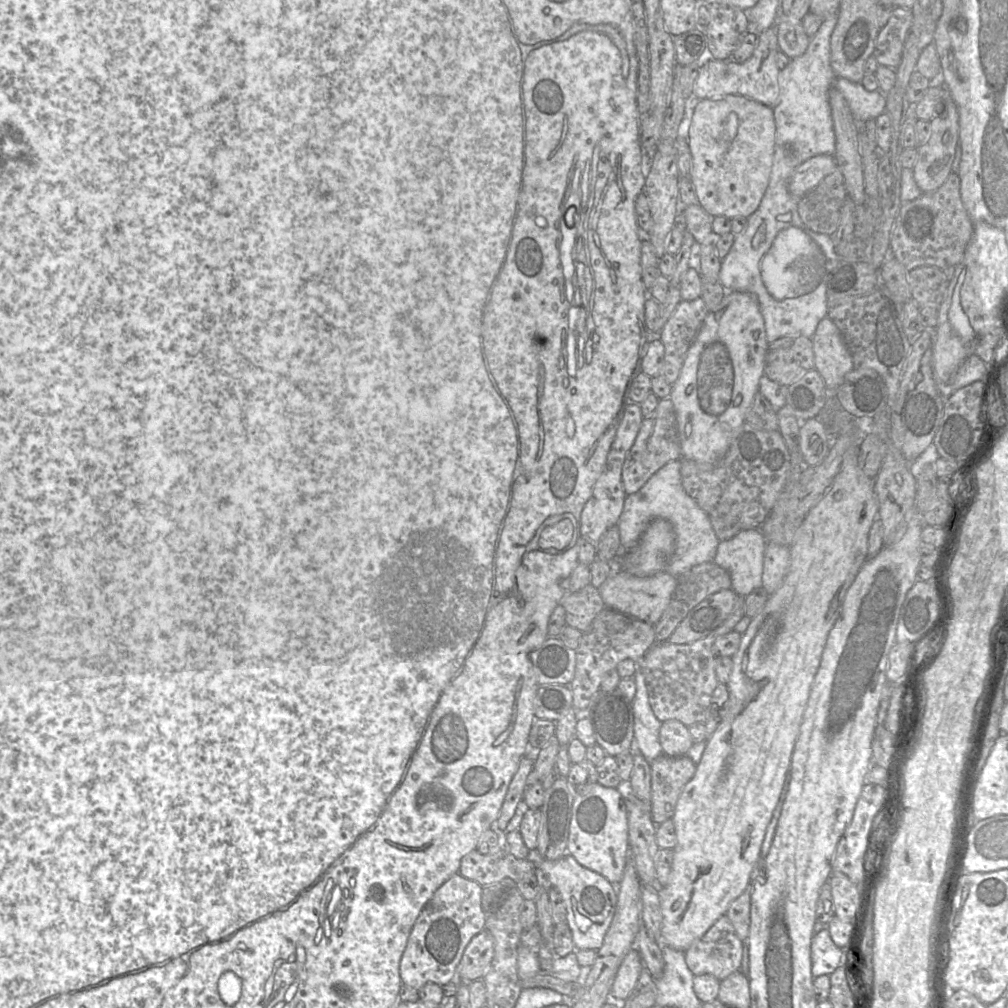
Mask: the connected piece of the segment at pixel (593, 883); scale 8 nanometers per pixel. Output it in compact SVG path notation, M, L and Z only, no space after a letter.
M534 849L529 850L528 859L534 862L544 883L561 895L575 949L599 950L615 913L619 884L612 884L601 874L580 865L569 853L556 860L547 860Z

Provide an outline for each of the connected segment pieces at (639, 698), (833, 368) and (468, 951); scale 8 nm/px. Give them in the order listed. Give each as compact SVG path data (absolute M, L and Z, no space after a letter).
M641 670L633 676L636 693L632 700L635 749L650 764L663 754L659 740L662 722L654 715L648 699L645 677Z
M828 316L818 323L812 342L815 369L823 377L828 391L834 392L842 384L845 375L854 368L852 356L840 330Z
M484 929L475 935L464 950L457 967L460 982L472 982L483 979L494 956L494 937Z

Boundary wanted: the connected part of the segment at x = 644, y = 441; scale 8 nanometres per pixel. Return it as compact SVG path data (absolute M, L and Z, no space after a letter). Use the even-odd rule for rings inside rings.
M672 398L660 399L651 416L643 418L636 440L627 454L622 470L623 487L627 495L636 493L659 469L672 460L683 458L680 423Z

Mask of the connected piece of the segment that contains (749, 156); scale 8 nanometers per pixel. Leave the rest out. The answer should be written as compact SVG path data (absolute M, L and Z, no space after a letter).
M741 95L714 96L698 100L688 130L692 156L690 179L699 204L711 216L748 218L760 205L773 165L775 132L773 109Z

